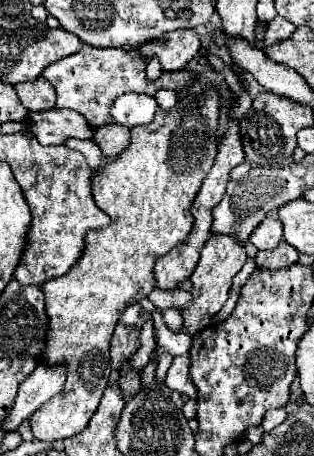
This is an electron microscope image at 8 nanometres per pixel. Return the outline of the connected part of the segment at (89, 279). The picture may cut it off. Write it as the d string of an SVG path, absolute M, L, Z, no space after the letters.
M197 63L195 77L197 89L194 93L198 95L212 85L218 88L220 94L226 99L220 111L219 94L215 90L209 90L201 98L195 98L193 94L189 94L171 112L157 108L155 122L151 122L149 126L133 128L131 142L125 148L125 152L113 162L107 160L103 174L95 174L93 178L93 200L105 214L111 216L111 224L101 230L89 230L89 234L85 234L85 250L81 258L75 262L73 270L69 270L69 274L63 274L59 278L51 278L41 286L45 294L45 308L49 312L49 336L45 340L45 352L41 354L41 358L45 364L53 366L57 356L57 362L67 368L67 380L65 380L63 392L51 398L49 402L41 404L35 410L35 414L29 418L31 432L37 440L71 438L89 424L105 392L105 386L109 382L109 374L111 374L109 344L111 344L113 330L119 322L119 314L131 304L145 298L155 288L153 266L157 258L165 256L173 246L181 244L193 226L193 216L189 208L203 184L205 174L209 172L209 166L215 160L217 137L221 140L227 130L229 110L232 106L230 89L220 72L212 71L209 66Z

